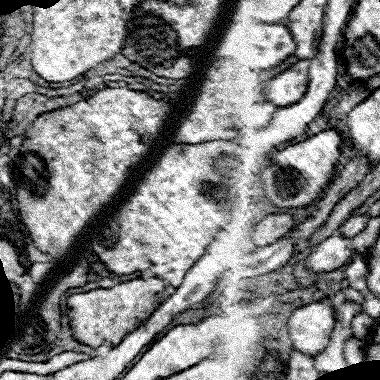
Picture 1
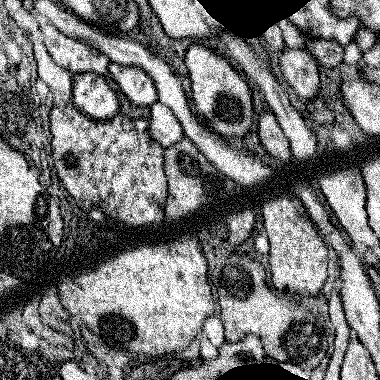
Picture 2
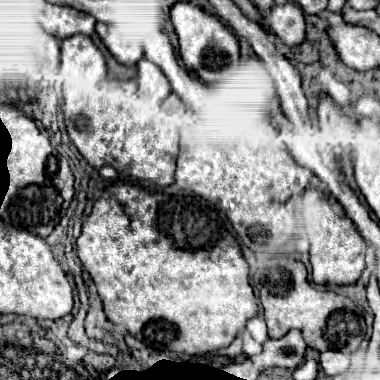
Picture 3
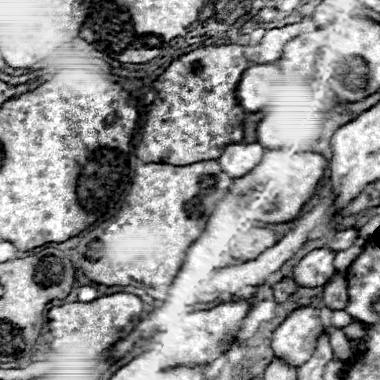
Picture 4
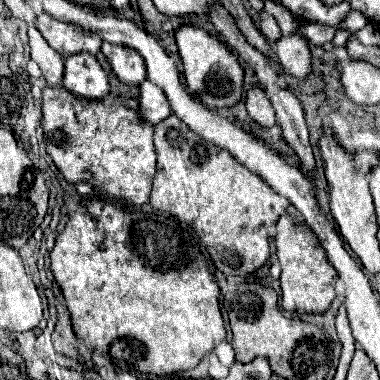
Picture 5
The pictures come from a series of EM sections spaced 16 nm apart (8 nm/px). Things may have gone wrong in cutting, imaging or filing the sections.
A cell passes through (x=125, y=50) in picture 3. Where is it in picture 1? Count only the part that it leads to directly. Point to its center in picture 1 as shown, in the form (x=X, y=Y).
(x=287, y=89)

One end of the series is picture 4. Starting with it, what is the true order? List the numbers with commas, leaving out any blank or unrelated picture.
4, 2, 3, 5, 1

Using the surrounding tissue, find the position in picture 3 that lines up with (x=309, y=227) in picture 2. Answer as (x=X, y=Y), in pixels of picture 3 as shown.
(x=348, y=225)

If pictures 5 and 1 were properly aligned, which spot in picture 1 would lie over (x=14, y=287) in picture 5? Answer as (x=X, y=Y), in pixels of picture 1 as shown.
(x=78, y=52)

